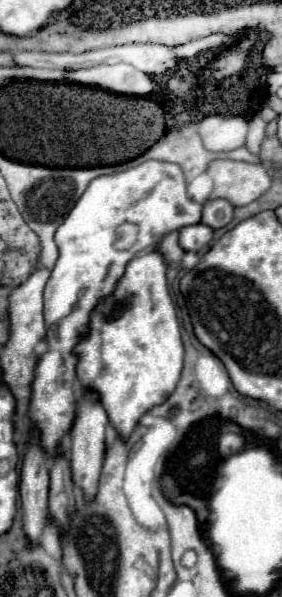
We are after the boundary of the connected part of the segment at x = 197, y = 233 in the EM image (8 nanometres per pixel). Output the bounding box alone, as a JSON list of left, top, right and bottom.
[179,223,213,251]

